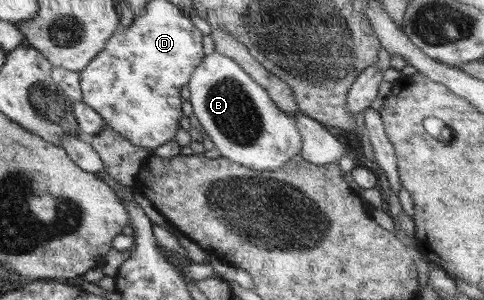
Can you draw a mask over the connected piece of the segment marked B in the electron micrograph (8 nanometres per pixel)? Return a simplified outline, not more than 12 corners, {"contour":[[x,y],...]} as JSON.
{"contour":[[214,51],[188,81],[223,158],[276,171],[302,150],[295,120]]}

